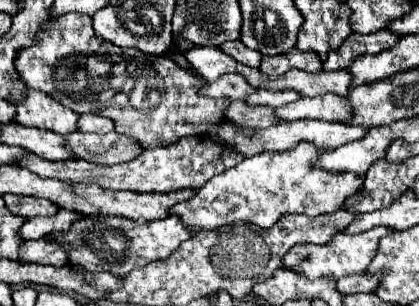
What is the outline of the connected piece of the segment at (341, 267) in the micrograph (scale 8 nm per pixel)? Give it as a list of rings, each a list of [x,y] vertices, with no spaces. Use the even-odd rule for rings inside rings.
[[[377,226],[369,232],[363,232],[363,234],[345,234],[345,232],[339,232],[337,236],[333,236],[333,240],[329,244],[323,244],[323,246],[295,246],[283,260],[283,266],[289,268],[289,270],[295,270],[299,274],[305,274],[309,278],[319,278],[319,276],[335,276],[335,278],[341,278],[341,276],[349,276],[349,274],[357,274],[357,272],[363,272],[375,252],[377,252],[377,244],[383,236],[387,234],[393,234],[395,230],[393,228],[385,228],[385,226]]]

